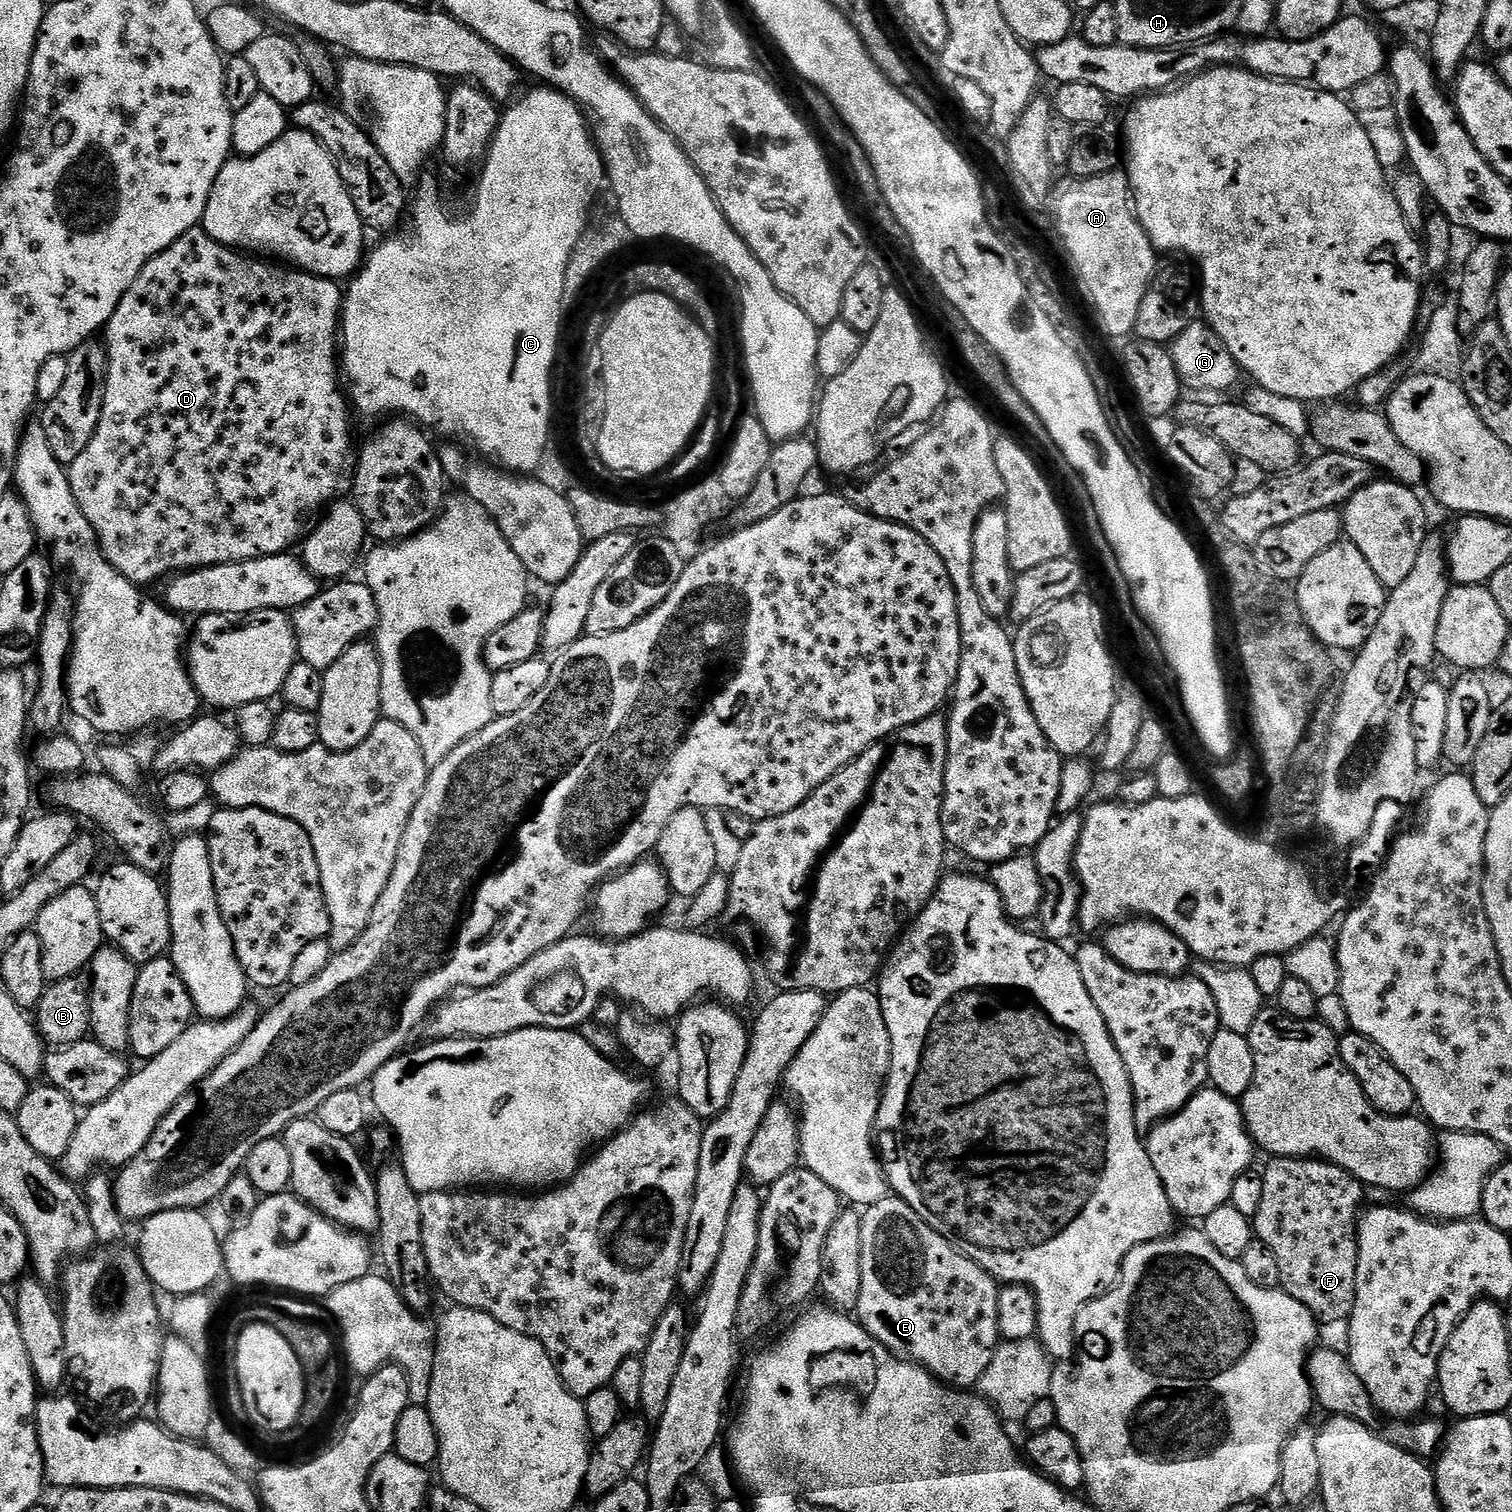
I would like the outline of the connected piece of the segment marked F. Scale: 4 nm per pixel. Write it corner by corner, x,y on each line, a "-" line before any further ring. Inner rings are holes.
1278,1156
1267,1162
1269,1164
1262,1168
1262,1206
1254,1217
1255,1239
1266,1242
1266,1246
1274,1250
1274,1258
1278,1258
1278,1270
1282,1274
1280,1288
1283,1292
1302,1302
1302,1306
1306,1306
1306,1310
1310,1310
1317,1321
1347,1321
1354,1310
1358,1282
1356,1230
1365,1207
1365,1185
1345,1168
1332,1164
1329,1160

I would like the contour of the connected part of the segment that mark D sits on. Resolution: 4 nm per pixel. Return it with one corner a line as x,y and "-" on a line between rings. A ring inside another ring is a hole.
203,227
191,228
189,232
182,234
182,238
175,240
169,248
162,250
154,258
150,258
150,262
146,262
146,266
142,266
142,274
138,274
138,278
134,278
134,286
130,286
130,290
126,290
122,302
118,302
114,314
102,329
102,343
108,355
108,373
104,376
106,386
102,398
101,417
98,418
98,428
94,430
94,438
90,438
90,446
86,446
86,450
82,450
82,454
78,454
78,458
74,458
74,462
67,465
66,471
70,482
70,490
74,490
74,498
82,510
82,514
86,514
90,526
96,532
100,551
110,562
110,566
114,566
114,570
118,570
118,574
122,574
132,584
148,586
147,584
152,584
155,580
161,579
160,581
163,581
173,574
191,572
194,568
209,568
215,564
229,564
230,562
242,562
243,560
287,553
289,550
295,549
292,547
296,543
296,547
301,543
302,537
309,527
308,519
312,515
315,517
325,506
331,505
351,493
352,477
354,475
354,448
352,452
353,413
350,411
350,401
342,387
342,377
338,367
338,333
340,331
340,310
342,307
341,285
337,281
327,280
324,276
316,276
312,272
297,270
292,266
281,266
276,262
263,264
260,260
263,259
241,254
235,248
228,248
225,244
218,243
214,238
210,238
204,233

